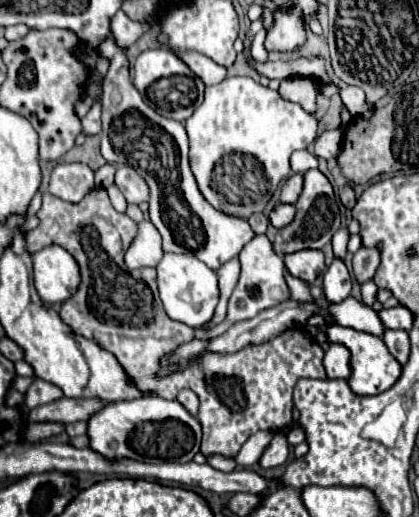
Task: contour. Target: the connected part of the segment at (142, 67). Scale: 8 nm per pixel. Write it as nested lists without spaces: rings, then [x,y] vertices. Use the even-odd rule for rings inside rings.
[[[156,48],[156,50],[146,50],[136,58],[134,64],[134,86],[138,92],[146,98],[146,88],[154,84],[160,78],[166,76],[188,76],[194,78],[190,68],[170,50],[166,48]]]

